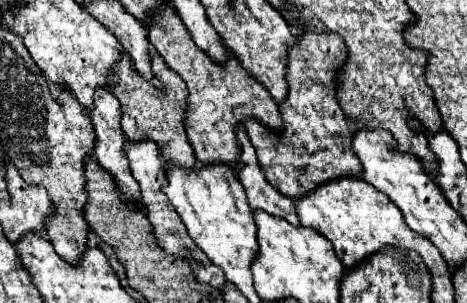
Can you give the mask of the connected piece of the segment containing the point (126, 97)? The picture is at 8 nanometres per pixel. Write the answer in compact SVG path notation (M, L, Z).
M153 51L153 75L163 81L165 93L159 91L153 83L147 83L135 69L133 63L129 61L129 57L125 57L125 61L121 61L121 65L117 67L117 85L113 85L113 95L119 99L121 109L123 109L123 121L121 121L121 129L125 133L125 137L129 141L143 141L143 139L151 139L157 143L159 153L165 161L183 167L183 169L193 169L197 165L193 147L189 145L189 139L185 135L185 111L187 111L187 87L185 81L173 73L163 61L161 55Z

